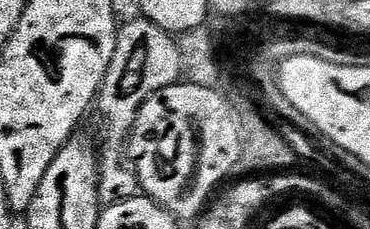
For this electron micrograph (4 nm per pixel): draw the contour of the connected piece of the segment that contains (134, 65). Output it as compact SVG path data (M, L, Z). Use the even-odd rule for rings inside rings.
M145 19L125 21L116 35L114 55L106 71L104 81L97 94L96 109L100 111L104 123L102 147L98 149L100 166L100 200L105 206L128 200L141 192L140 180L126 160L128 135L132 132L132 120L142 103L150 99L162 87L177 84L182 77L180 51L173 34L159 29L155 23Z

